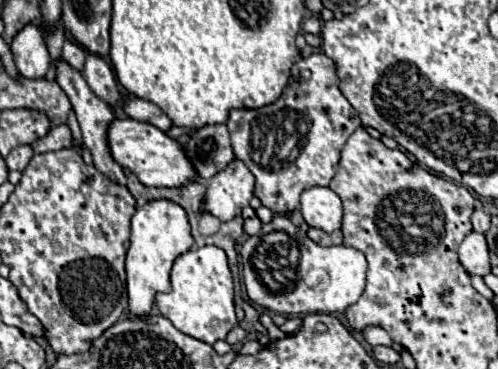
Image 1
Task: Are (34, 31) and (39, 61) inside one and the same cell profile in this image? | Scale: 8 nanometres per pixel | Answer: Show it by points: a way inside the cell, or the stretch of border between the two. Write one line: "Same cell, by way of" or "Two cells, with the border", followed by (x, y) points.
Same cell, by way of (35, 46)

